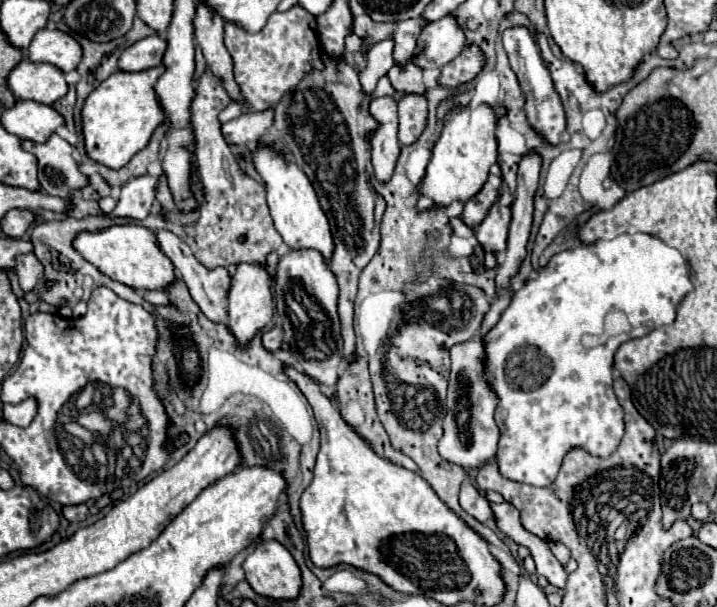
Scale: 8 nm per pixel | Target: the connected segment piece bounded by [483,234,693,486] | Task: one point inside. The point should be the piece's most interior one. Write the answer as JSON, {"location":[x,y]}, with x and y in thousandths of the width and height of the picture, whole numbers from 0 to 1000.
{"location":[773,647]}

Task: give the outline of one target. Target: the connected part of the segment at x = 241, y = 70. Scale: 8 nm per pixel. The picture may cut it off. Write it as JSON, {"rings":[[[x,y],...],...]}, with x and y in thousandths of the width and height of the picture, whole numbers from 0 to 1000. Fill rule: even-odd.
{"rings":[[[417,7],[400,20],[381,20],[375,36],[361,53],[344,53],[328,36],[314,36],[314,76],[325,96],[328,135],[353,181],[384,175],[389,161],[406,148],[425,119],[434,112],[450,112],[448,82],[442,66],[442,33],[434,20]]]}

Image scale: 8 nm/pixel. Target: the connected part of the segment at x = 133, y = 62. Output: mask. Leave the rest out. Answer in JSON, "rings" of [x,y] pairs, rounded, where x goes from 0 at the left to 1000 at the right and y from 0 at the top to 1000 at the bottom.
{"rings":[[[222,56],[205,59],[172,86],[172,92],[166,96],[166,112],[177,119],[197,119],[205,112],[216,112],[227,105],[230,82],[233,82],[230,63],[225,63]]]}

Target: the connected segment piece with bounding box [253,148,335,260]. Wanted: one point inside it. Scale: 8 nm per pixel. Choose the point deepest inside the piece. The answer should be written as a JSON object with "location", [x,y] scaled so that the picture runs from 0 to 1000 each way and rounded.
{"location":[411,346]}

